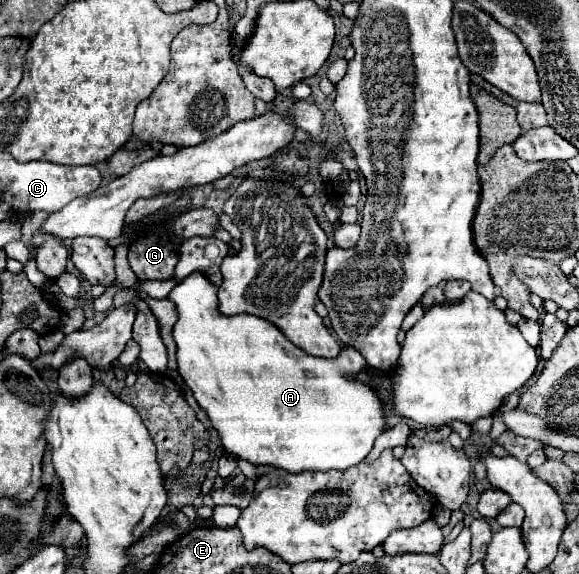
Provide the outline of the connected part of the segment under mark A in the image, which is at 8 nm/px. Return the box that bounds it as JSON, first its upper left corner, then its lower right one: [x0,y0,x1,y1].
[167,271,387,471]

